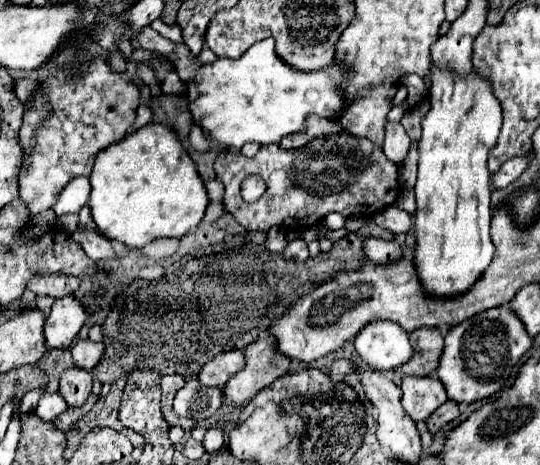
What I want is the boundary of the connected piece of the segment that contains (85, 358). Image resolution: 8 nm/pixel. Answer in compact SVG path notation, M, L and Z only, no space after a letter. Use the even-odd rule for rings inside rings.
M79 340L73 348L73 362L77 368L93 372L103 356L103 344L95 344L91 340Z

